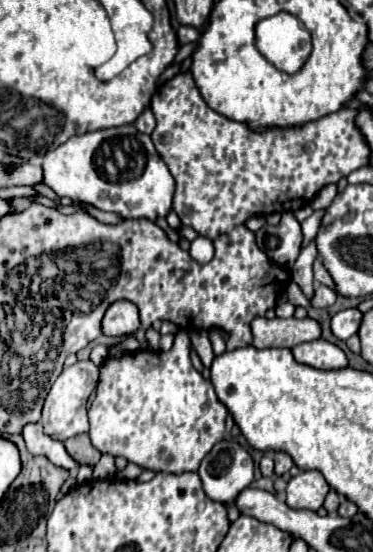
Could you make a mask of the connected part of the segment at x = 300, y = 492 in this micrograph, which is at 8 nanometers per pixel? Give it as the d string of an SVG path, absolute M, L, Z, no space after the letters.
M301 471L287 483L287 505L293 509L317 511L329 489L329 483L319 471Z

